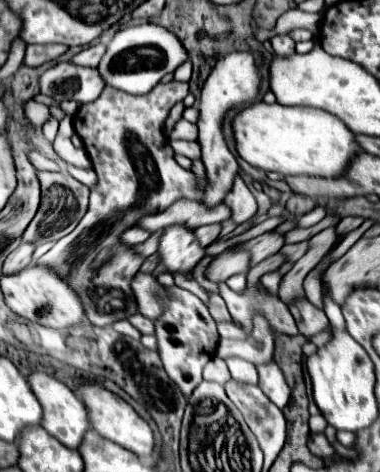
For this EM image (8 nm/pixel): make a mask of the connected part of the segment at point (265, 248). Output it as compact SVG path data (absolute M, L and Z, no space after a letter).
M275 230L249 240L247 242L247 250L251 252L251 266L257 264L257 262L261 262L261 260L265 260L267 256L279 252L283 248L283 244L285 244L283 234L275 232Z

